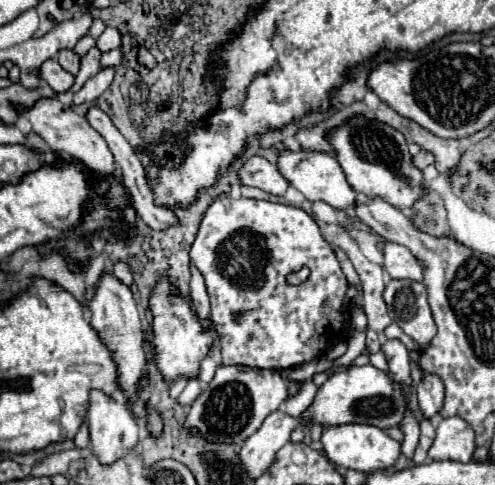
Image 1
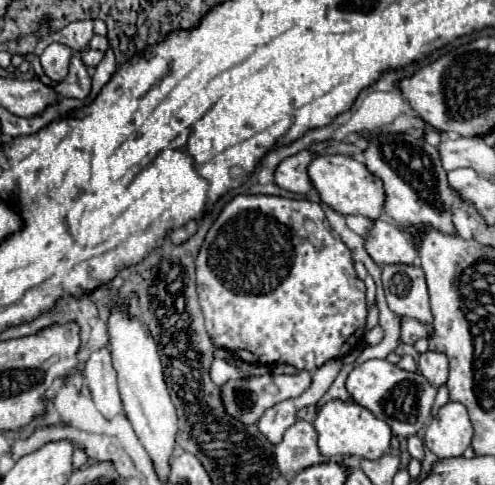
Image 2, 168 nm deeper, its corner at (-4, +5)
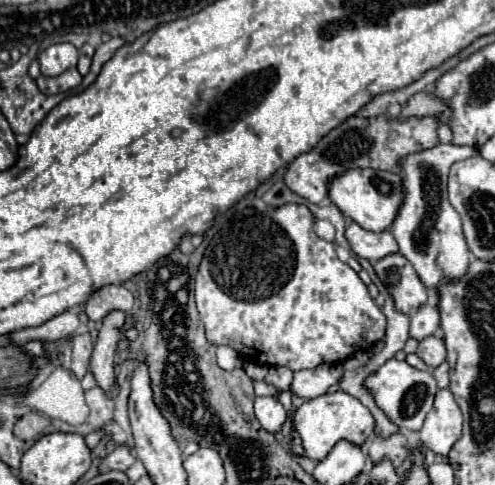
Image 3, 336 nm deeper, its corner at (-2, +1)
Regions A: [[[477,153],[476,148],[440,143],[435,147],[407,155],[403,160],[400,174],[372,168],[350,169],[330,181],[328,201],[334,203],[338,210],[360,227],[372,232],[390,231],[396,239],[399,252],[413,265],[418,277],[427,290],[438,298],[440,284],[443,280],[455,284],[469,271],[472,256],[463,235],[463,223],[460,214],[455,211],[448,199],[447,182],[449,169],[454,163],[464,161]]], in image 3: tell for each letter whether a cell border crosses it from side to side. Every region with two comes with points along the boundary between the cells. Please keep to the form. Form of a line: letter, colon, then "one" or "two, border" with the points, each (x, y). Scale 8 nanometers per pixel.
A: two, border (400, 174), (404, 189), (403, 199), (389, 229)

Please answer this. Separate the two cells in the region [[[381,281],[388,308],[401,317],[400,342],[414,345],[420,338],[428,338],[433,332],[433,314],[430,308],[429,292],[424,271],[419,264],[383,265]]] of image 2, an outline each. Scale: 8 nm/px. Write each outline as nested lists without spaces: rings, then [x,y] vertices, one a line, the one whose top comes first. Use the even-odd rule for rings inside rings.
[[[419,264],[383,265],[381,269],[388,308],[401,318],[433,324],[427,282]]]
[[[401,318],[400,342],[414,345],[420,338],[428,338],[433,332],[433,324],[419,323],[414,319]]]

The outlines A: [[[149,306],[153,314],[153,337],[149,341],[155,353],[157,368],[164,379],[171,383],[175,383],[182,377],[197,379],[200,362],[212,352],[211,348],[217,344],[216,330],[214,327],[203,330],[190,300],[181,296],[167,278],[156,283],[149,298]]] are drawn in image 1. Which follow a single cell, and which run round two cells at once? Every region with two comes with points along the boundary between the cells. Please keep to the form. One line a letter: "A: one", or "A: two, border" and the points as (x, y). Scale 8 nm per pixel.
A: one

